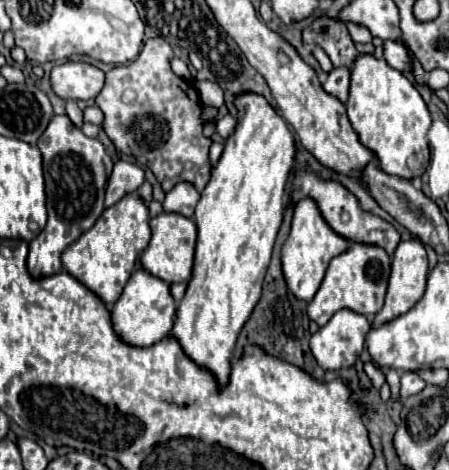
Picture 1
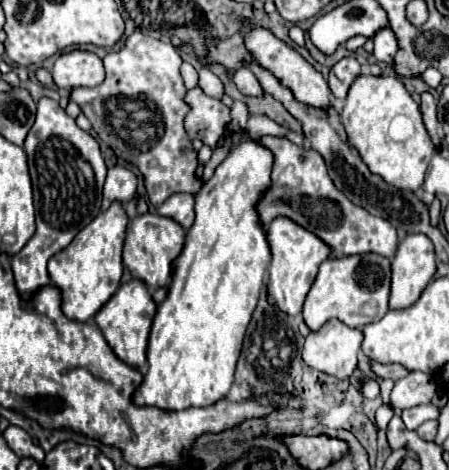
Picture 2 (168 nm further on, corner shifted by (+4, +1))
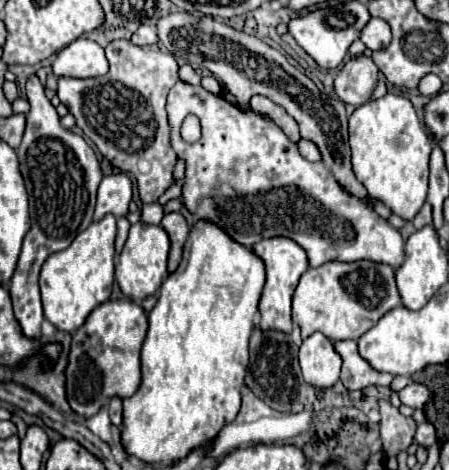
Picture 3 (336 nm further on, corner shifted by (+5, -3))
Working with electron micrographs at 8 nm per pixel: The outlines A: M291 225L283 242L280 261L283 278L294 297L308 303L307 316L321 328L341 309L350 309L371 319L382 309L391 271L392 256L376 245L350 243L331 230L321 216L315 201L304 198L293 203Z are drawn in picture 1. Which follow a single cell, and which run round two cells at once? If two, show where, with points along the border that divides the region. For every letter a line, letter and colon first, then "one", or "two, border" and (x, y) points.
A: two, border (350, 243), (343, 252), (337, 254), (328, 263), (318, 289), (308, 304)

